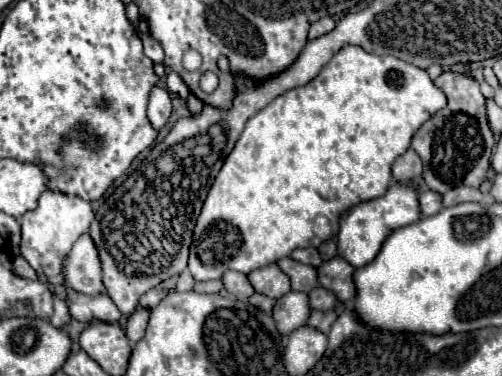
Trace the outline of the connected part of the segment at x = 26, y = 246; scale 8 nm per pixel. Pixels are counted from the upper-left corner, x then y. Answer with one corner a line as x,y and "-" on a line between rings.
46,190
40,196
40,202
34,210
30,210
28,214
22,216
20,224
22,224
22,242
20,242
20,250
22,256
30,262
30,266
36,272
42,272
48,276
48,280
58,286
58,296
64,300
66,298
66,288
64,282
60,282
60,270
62,270
62,260
68,256
68,250
72,250
72,244
76,242
76,238
80,238
80,234
86,234
90,230
94,212
90,202
82,200
80,196
70,196
64,192
54,192
54,190

